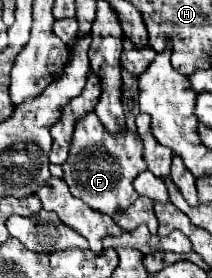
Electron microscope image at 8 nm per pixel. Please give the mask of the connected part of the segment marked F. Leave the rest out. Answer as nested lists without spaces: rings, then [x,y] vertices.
[[[95,112],[79,120],[71,142],[71,156],[67,158],[67,164],[63,164],[63,180],[75,198],[81,198],[103,214],[115,216],[139,198],[133,180],[143,170],[147,170],[147,162],[143,158],[143,142],[139,136],[131,132],[127,132],[127,136],[107,136]]]

